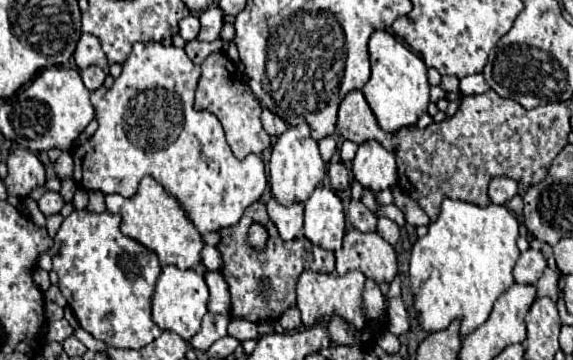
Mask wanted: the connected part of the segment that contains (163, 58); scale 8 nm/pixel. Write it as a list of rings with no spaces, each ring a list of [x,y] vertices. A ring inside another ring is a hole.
[[[136,42],[132,54],[130,54],[130,58],[126,60],[126,64],[124,64],[124,68],[122,68],[122,74],[114,80],[114,86],[112,86],[112,88],[104,88],[104,86],[102,86],[102,88],[98,88],[98,90],[94,90],[94,92],[90,94],[92,106],[98,108],[98,118],[96,118],[96,120],[98,120],[98,130],[96,130],[84,144],[80,144],[80,146],[76,146],[76,148],[72,150],[72,158],[74,158],[74,180],[76,180],[76,184],[82,186],[84,190],[100,190],[100,192],[104,192],[104,194],[114,194],[114,192],[116,192],[116,194],[122,194],[122,196],[128,198],[128,196],[136,194],[138,182],[142,180],[144,174],[148,174],[148,176],[152,176],[152,178],[166,190],[168,196],[172,196],[172,198],[178,200],[180,208],[186,210],[186,216],[192,220],[194,226],[198,226],[198,232],[200,232],[200,234],[214,232],[214,230],[220,230],[220,228],[226,228],[226,226],[236,224],[236,222],[242,218],[244,210],[246,210],[250,204],[254,204],[256,200],[260,200],[262,192],[266,190],[264,162],[262,162],[262,156],[258,156],[258,154],[250,154],[250,156],[246,156],[244,160],[234,158],[230,146],[226,144],[224,130],[222,130],[222,124],[218,122],[218,118],[216,118],[214,114],[210,114],[210,112],[204,112],[204,110],[202,110],[202,112],[196,112],[196,110],[192,108],[192,104],[194,104],[194,92],[196,92],[196,86],[198,86],[198,78],[200,78],[200,66],[196,66],[196,64],[186,56],[184,48],[162,46],[162,44],[158,44],[158,42],[146,42],[146,44],[144,44],[144,42]]]

